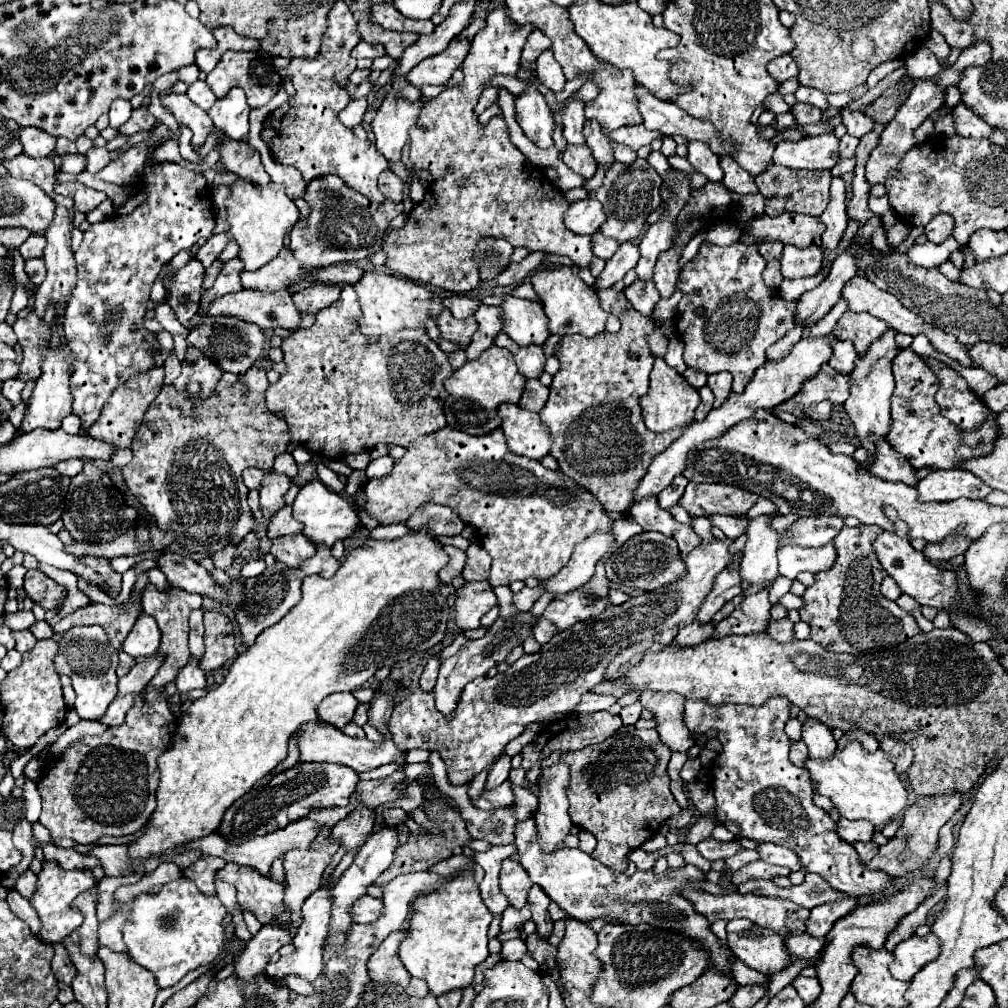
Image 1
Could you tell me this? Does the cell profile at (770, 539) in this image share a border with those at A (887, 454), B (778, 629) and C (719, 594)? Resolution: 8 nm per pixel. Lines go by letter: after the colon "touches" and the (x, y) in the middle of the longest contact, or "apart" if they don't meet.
A: apart
B: apart
C: touches (739, 574)

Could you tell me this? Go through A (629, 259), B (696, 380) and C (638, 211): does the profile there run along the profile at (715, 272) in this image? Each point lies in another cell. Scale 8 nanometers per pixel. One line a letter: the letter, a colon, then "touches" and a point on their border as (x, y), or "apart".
A: apart
B: touches (698, 370)
C: apart

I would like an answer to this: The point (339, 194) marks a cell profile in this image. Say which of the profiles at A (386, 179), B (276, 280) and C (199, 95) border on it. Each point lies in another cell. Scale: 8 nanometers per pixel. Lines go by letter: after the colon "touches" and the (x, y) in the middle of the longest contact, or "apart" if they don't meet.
A: touches (393, 201)
B: touches (295, 260)
C: apart

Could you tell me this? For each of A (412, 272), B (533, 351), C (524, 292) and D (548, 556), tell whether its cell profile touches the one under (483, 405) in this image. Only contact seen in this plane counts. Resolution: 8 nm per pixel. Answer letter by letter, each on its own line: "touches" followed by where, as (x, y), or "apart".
A: apart
B: touches (518, 368)
C: apart
D: touches (469, 433)

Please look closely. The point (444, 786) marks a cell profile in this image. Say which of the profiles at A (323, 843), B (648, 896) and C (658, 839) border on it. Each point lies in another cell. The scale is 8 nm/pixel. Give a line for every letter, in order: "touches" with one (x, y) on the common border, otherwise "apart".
A: apart
B: touches (514, 831)
C: apart

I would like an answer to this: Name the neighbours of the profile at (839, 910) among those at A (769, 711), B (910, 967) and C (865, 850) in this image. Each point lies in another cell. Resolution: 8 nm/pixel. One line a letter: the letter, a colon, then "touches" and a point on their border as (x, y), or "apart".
A: touches (851, 895)
B: apart
C: apart

